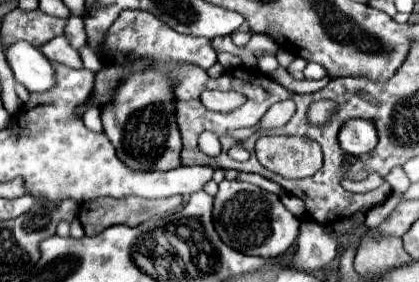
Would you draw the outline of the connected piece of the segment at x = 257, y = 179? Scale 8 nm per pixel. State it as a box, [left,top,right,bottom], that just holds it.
[239,172,285,196]

